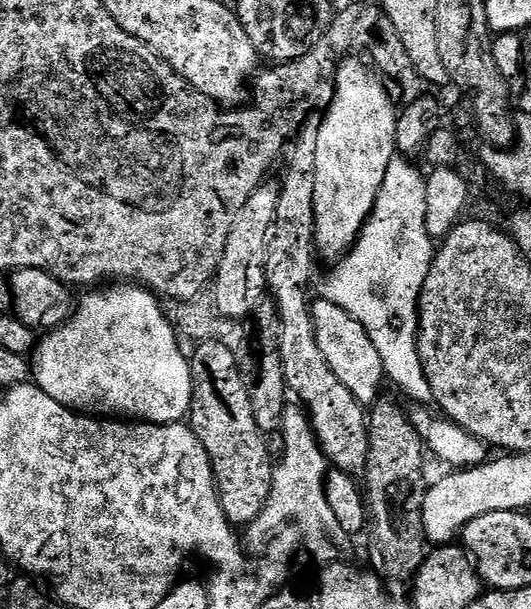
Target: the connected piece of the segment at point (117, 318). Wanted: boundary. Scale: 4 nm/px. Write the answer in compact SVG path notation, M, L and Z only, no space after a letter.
M111 283L106 287L95 287L84 293L87 294L80 301L78 298L67 323L52 328L50 330L52 333L44 341L42 338L38 342L33 353L34 384L39 385L41 391L45 391L45 395L49 395L49 399L57 399L57 403L61 403L65 408L74 409L75 412L84 415L102 415L107 419L138 419L149 425L174 425L182 422L191 411L191 363L188 354L186 352L183 354L179 350L181 341L177 336L176 326L169 320L168 314L167 317L163 314L163 309L159 306L160 298L150 289L138 283Z

